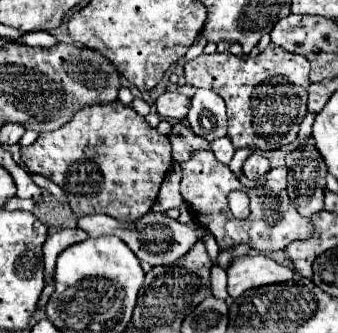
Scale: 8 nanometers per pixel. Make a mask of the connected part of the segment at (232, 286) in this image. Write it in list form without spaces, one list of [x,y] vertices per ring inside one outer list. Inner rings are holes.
[[[267,254],[239,256],[239,258],[233,258],[227,270],[227,276],[229,276],[227,292],[231,298],[237,298],[239,294],[257,286],[265,286],[273,282],[287,282],[293,278],[293,274],[295,274],[293,268],[275,262]]]

